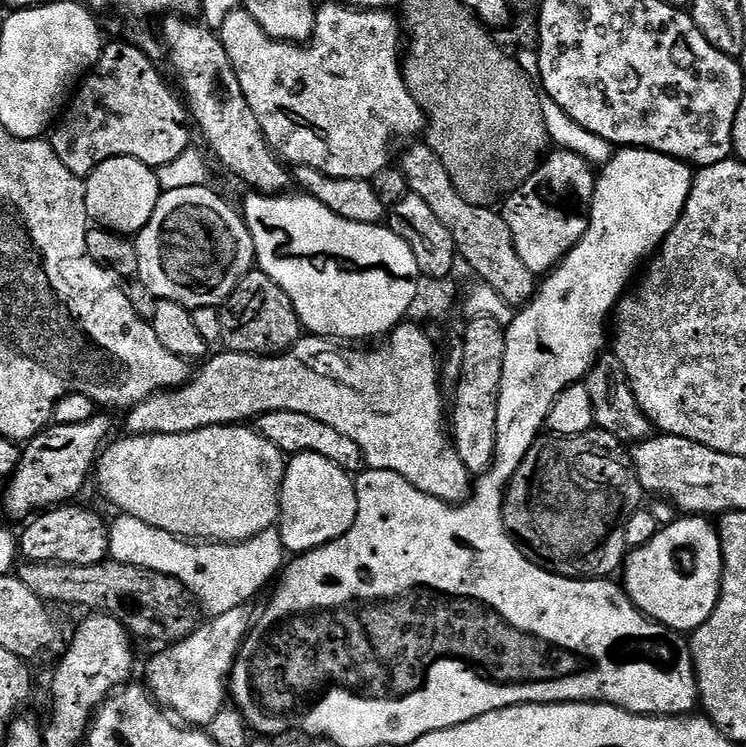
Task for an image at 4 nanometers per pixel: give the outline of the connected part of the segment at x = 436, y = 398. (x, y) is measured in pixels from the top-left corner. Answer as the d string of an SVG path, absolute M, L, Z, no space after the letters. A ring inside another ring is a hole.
M401 322L375 346L365 347L368 348L365 352L360 349L363 347L345 346L343 343L337 342L329 337L313 336L311 334L305 335L293 348L288 349L288 351L281 352L274 356L251 356L250 354L242 354L241 352L220 350L220 353L218 353L216 357L213 355L211 358L203 361L202 367L204 367L204 369L202 369L201 372L199 369L199 371L189 379L188 383L180 385L179 388L170 388L167 392L156 392L150 398L146 398L141 404L137 404L135 408L131 409L131 411L127 413L127 431L138 436L186 434L194 430L213 428L219 424L235 424L240 426L245 422L255 421L256 417L262 414L294 410L294 414L310 414L310 418L318 418L318 422L326 422L326 426L334 426L334 430L338 430L338 434L346 434L346 438L358 442L358 450L362 450L364 463L368 468L397 472L402 478L406 478L406 482L410 482L420 492L430 494L434 498L444 500L448 504L459 506L468 499L474 487L474 480L466 470L466 466L462 466L462 458L458 458L455 447L450 443L449 433L446 431L446 400L444 404L443 398L440 397L440 388L442 389L442 368L438 360L436 364L436 348L432 345L432 340L428 337L426 328L427 327L421 326L419 323Z

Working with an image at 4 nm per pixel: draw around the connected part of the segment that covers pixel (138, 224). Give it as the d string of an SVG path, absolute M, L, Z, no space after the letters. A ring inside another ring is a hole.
M119 156L102 162L86 178L84 201L88 219L93 225L109 232L139 234L150 222L154 206L158 206L162 193L155 171L134 158Z

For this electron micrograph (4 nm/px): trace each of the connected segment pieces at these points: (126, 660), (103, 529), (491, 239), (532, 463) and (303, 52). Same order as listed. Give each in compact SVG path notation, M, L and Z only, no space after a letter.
M88 614L76 628L76 637L67 641L59 657L60 665L52 676L52 704L56 708L89 708L95 710L118 688L133 679L133 637L124 623L107 614Z
M68 504L49 508L29 519L23 525L24 533L18 536L18 552L25 561L54 562L55 564L73 564L74 566L94 566L109 559L108 537L109 521L103 520L96 512L88 508L74 508Z
M412 142L405 148L408 149L401 154L400 160L398 156L398 166L406 178L409 193L422 198L422 202L426 202L430 210L434 210L438 222L442 222L442 226L450 230L450 238L454 238L459 259L465 260L471 271L476 276L480 275L479 279L493 288L507 304L513 306L527 304L536 293L538 280L530 270L526 270L522 258L518 258L510 226L506 226L503 215L495 207L470 206L470 202L466 202L466 198L462 198L458 190L454 190L454 182L450 182L446 166L442 166L438 154L430 150L427 142Z
M593 427L588 432L574 434L573 436L557 436L555 434L541 435L539 440L530 446L526 458L522 458L522 466L514 474L514 478L508 482L508 491L504 494L504 529L508 531L512 541L522 550L522 554L530 562L537 564L539 568L545 568L555 576L565 576L571 580L602 580L611 577L611 572L619 573L629 551L626 542L626 522L635 512L641 511L640 504L646 499L644 488L638 482L638 474L632 465L632 458L629 449L614 434L603 432L600 428Z
M347 3L340 4L320 4L316 13L316 25L312 31L311 40L298 45L289 44L287 40L275 40L254 22L254 18L246 10L231 12L222 22L218 30L218 35L222 46L226 50L226 58L230 58L230 66L234 66L234 74L238 74L238 86L242 86L242 94L246 102L250 102L250 110L254 110L254 118L258 118L258 126L262 126L262 134L268 140L273 153L281 161L289 165L310 166L314 170L322 170L322 174L330 174L334 178L362 178L371 180L378 170L389 167L392 156L392 139L401 136L404 142L411 141L413 138L425 131L426 121L418 102L410 94L410 90L404 81L404 70L402 67L402 24L396 20L391 11L388 10L365 10L363 8L350 8Z

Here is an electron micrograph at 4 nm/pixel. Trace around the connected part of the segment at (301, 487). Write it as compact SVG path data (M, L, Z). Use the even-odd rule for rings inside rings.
M295 453L285 465L280 489L280 517L276 526L285 551L296 556L304 555L346 534L357 518L357 494L355 479L336 463L320 454Z

